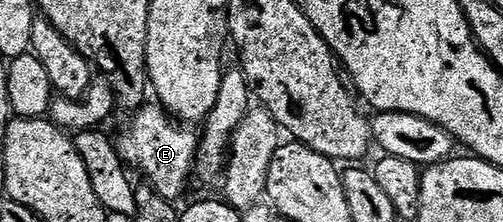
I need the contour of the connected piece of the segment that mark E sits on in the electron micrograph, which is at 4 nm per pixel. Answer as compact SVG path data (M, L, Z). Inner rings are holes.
M158 103L144 104L143 108L138 110L132 117L135 118L132 119L131 126L120 137L117 137L120 156L132 170L134 168L140 169L147 176L144 177L146 184L152 185L166 201L178 202L178 197L186 191L187 180L190 179L191 173L193 177L193 170L197 165L200 134L196 130L195 133L191 130L194 128L173 119L171 114Z

